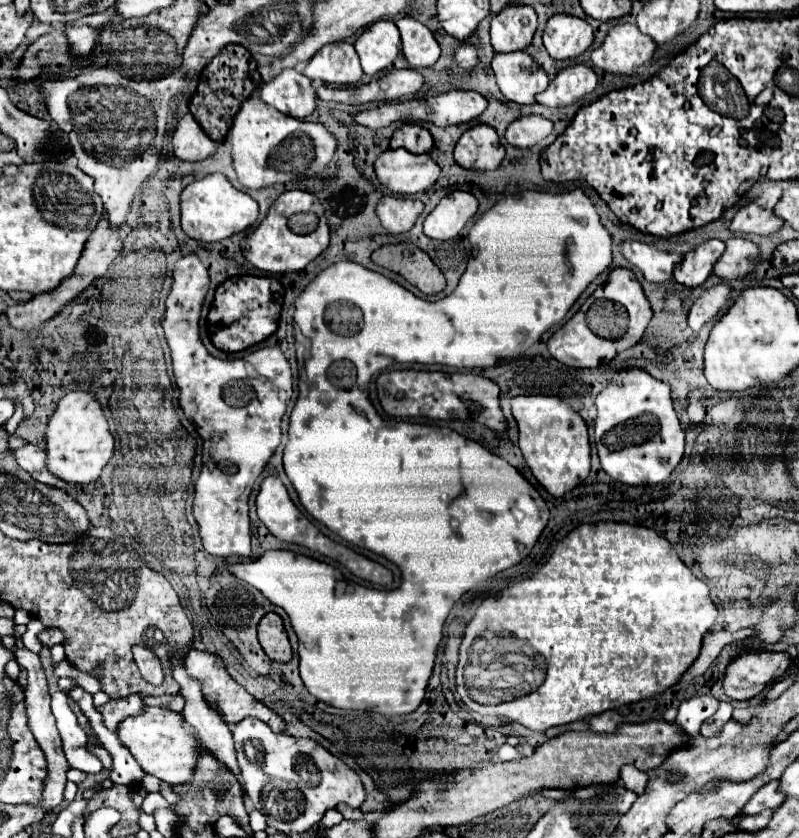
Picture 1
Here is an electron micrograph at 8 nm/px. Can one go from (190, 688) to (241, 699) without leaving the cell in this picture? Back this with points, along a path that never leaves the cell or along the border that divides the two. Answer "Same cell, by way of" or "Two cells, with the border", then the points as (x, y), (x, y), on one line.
Two cells, with the border (184, 655), (183, 662), (188, 673), (200, 681), (204, 695), (208, 698), (210, 705), (229, 724)

